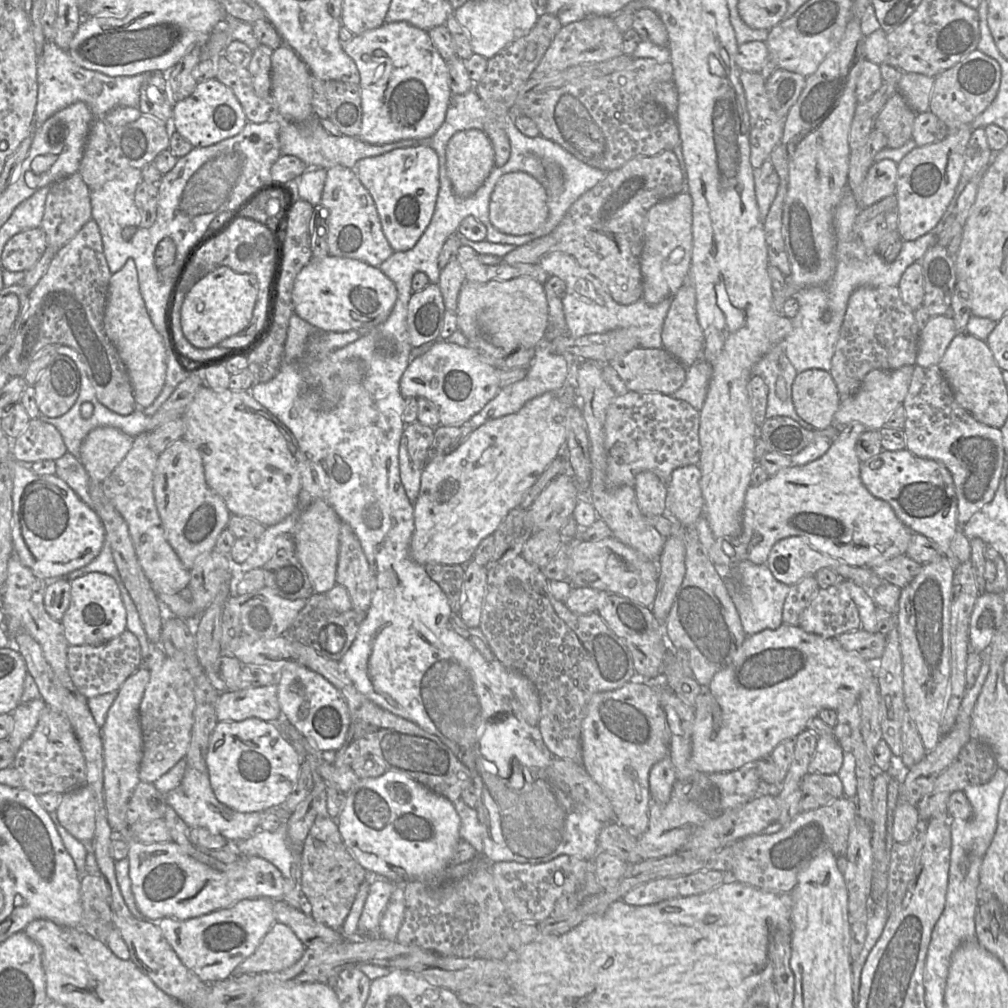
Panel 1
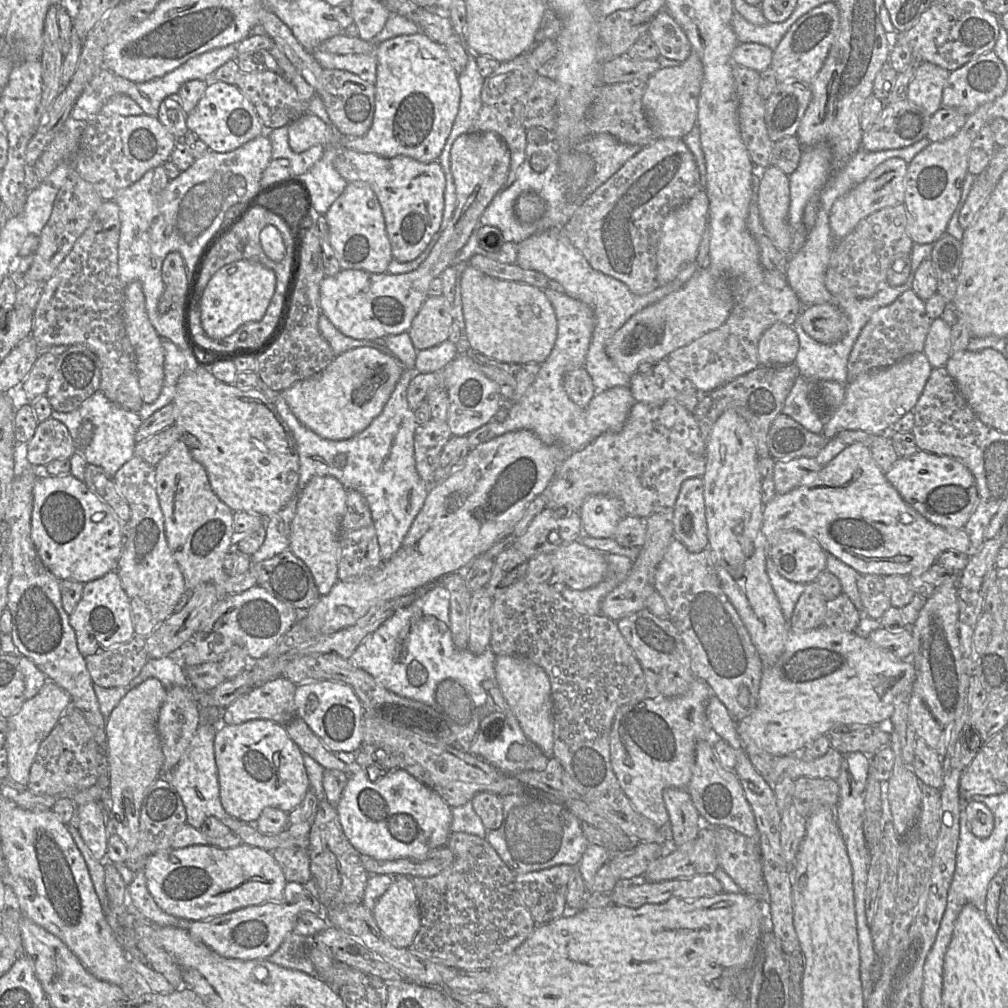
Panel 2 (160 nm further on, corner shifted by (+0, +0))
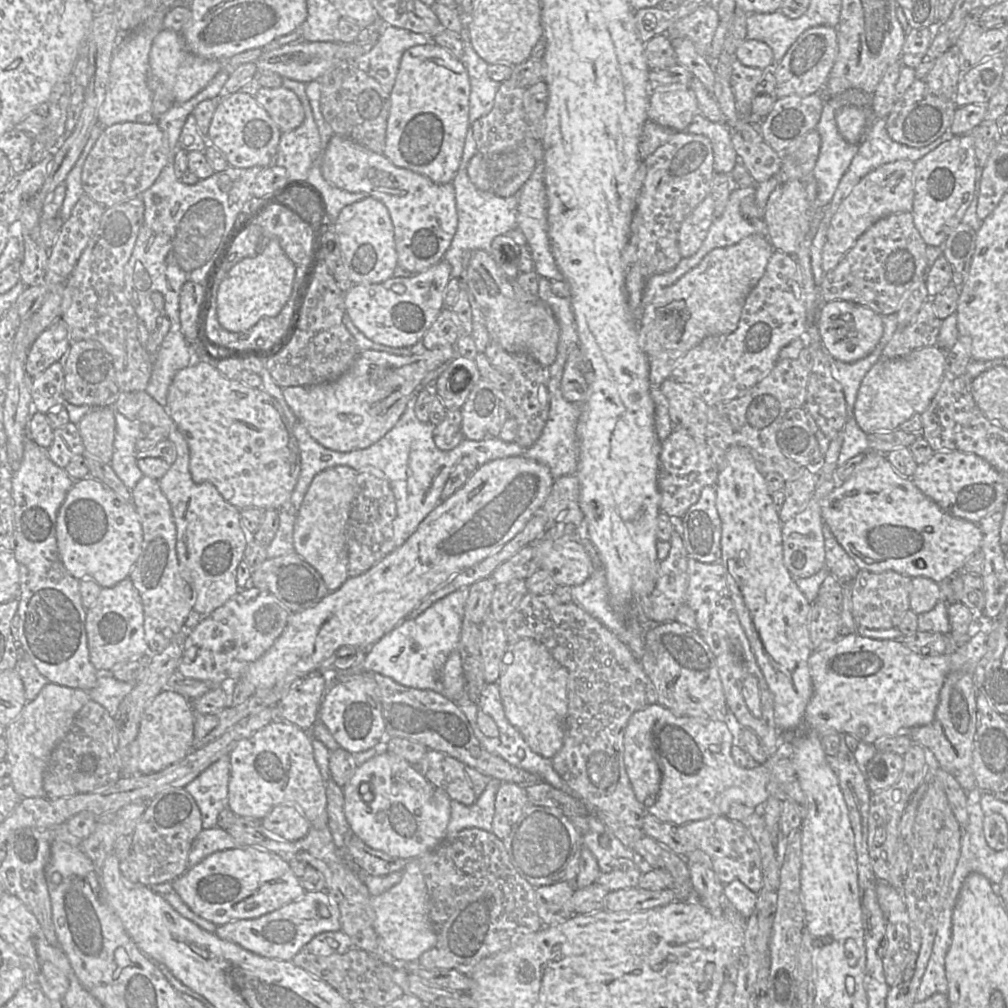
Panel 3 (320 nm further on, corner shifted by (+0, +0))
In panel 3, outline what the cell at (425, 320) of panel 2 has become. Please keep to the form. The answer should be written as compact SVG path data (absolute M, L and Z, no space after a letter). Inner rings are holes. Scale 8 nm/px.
M444 307L421 341L425 349L454 346L461 333L457 315L451 307Z

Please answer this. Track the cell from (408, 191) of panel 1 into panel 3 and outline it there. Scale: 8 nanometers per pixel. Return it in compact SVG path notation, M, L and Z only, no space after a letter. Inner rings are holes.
M334 134L321 155L324 179L340 189L365 193L387 207L394 226L398 265L415 274L443 259L458 226L455 189L452 183L438 184L426 176L395 165L383 153Z

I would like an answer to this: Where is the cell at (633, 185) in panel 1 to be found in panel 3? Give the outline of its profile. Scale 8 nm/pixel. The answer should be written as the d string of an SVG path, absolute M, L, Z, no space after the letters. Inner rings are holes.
M682 131L675 132L663 145L643 161L644 180L639 192L631 221L630 242L636 247L637 263L650 274L672 270L681 260L678 248L678 231L684 219L712 193L714 154L710 140L703 135Z

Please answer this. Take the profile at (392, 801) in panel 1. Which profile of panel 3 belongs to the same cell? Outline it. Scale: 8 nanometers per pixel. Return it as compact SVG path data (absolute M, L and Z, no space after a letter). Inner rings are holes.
M382 752L358 765L343 790L344 814L352 832L373 849L415 860L446 838L450 797L395 754Z

